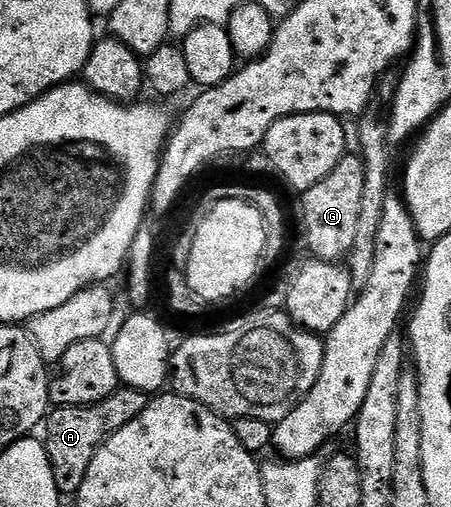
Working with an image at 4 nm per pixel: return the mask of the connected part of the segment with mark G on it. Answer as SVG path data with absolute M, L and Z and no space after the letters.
M347 153L339 165L335 165L335 169L331 169L331 173L319 181L319 185L311 185L311 189L300 196L301 223L305 226L305 243L309 246L310 256L330 261L341 261L348 256L351 245L355 245L365 176L360 154Z

